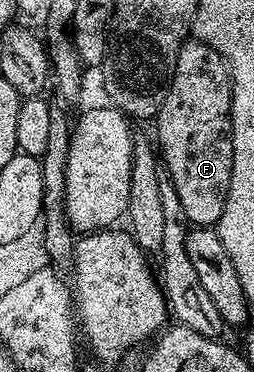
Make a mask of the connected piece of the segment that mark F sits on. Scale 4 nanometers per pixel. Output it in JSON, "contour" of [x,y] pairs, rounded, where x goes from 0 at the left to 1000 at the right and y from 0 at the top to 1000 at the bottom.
{"contour":[[[783,108],[717,118],[677,218],[661,223],[654,269],[614,304],[606,336],[606,371],[642,454],[685,495],[685,516],[701,516],[701,538],[744,599],[772,613],[846,610],[874,581],[874,559],[890,559],[890,516],[906,505],[913,460],[913,215],[898,204],[898,169],[866,159],[843,129]]]}

